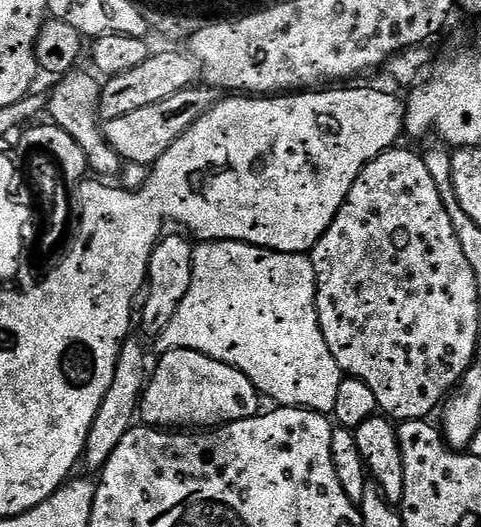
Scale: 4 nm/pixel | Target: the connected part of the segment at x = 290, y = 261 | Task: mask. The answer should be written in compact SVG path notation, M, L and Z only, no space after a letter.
M222 239L216 243L200 242L193 253L193 281L189 281L189 293L185 293L185 301L181 301L173 321L169 321L169 325L163 330L162 336L158 340L158 343L160 342L158 350L160 352L176 351L177 349L200 351L225 365L235 367L241 373L245 373L245 377L249 377L249 381L253 381L260 396L267 398L268 395L273 401L272 404L281 407L303 407L307 411L320 413L334 412L337 405L337 385L341 385L345 376L343 370L337 365L333 353L329 353L329 345L325 345L325 333L321 333L319 314L315 304L315 277L315 270L306 254L290 255L228 239Z

